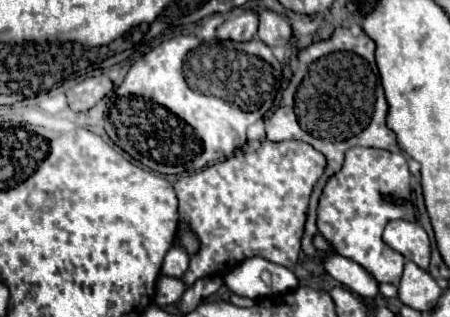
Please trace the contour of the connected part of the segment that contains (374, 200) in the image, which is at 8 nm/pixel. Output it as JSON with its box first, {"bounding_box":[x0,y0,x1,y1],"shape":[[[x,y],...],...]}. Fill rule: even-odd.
{"bounding_box":[318,147,414,285],"shape":[[[352,147],[338,175],[330,177],[320,197],[318,227],[320,233],[336,247],[338,255],[348,257],[368,269],[378,283],[398,285],[404,259],[382,243],[382,231],[392,219],[414,219],[410,203],[410,171],[404,155],[386,149]],[[390,199],[406,199],[404,205],[394,205]]]}

